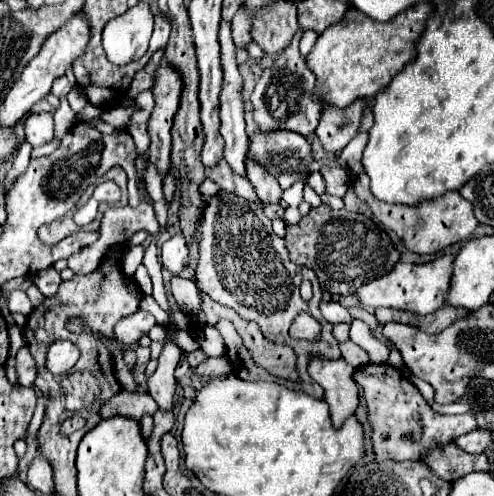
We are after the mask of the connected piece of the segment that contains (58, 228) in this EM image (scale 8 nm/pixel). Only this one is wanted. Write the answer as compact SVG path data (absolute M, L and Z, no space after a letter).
M66 215L66 217L60 219L60 221L54 221L54 223L50 223L50 225L42 225L42 227L38 229L38 237L40 237L40 241L42 241L44 245L54 245L54 243L60 243L64 237L68 237L68 235L72 235L72 233L76 233L76 231L100 231L100 221L102 221L102 219L96 219L94 223L90 223L90 225L86 225L86 227L78 227L78 225L74 223L74 219L72 219L70 215Z

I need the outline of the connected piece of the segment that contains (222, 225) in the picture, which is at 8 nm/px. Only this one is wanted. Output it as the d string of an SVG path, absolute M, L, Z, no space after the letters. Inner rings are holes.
M220 191L218 195L208 199L208 207L204 207L202 213L200 231L202 231L202 239L198 243L200 261L196 267L198 289L208 297L212 297L216 303L234 309L240 317L256 321L264 337L276 343L290 345L298 355L298 373L302 383L292 383L284 379L282 385L290 385L290 389L300 385L304 393L322 399L322 387L308 375L308 361L312 357L340 359L340 349L338 341L332 337L332 325L320 315L318 309L322 291L316 273L312 273L312 269L304 265L292 263L284 239L274 235L272 221L264 215L264 211L256 203L250 203L238 197L236 193ZM304 279L312 281L314 285L314 299L310 299L308 303L302 301L298 293L298 287ZM302 311L312 315L322 325L322 339L318 343L294 341L288 335L288 327L292 325L294 317Z

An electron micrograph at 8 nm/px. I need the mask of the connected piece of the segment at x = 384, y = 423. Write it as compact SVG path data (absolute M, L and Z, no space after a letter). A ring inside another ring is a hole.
M362 365L354 371L354 381L362 387L368 405L368 421L372 425L372 449L376 459L422 459L424 449L432 445L452 443L456 437L478 429L474 415L440 415L432 411L420 391L392 365ZM410 435L414 443L402 437Z

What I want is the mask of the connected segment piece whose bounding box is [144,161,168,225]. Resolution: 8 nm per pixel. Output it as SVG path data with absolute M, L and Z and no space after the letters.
M148 161L148 167L144 171L144 183L146 183L146 191L150 193L150 197L154 199L154 211L158 215L160 225L166 225L166 207L164 207L164 197L162 197L162 175L158 173L158 169Z

